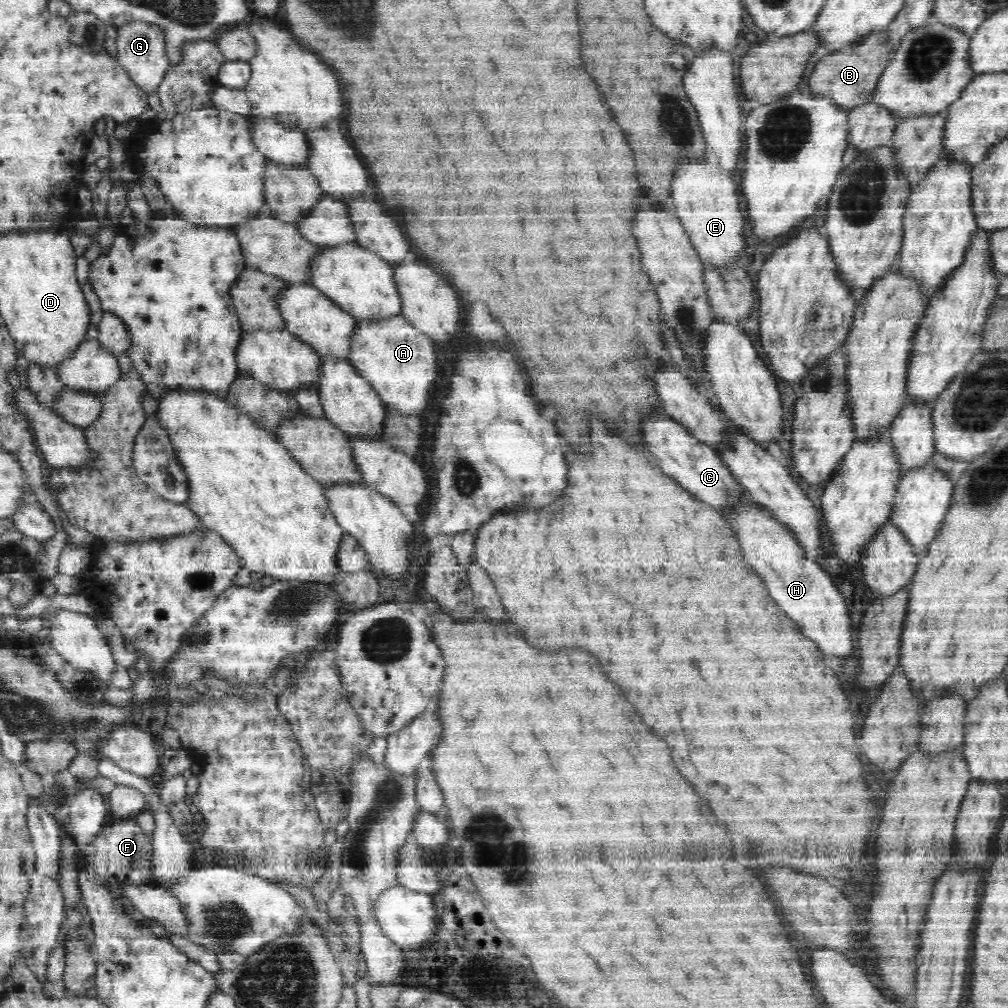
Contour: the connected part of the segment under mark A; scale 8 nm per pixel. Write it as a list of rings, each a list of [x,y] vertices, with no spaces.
[[[402,315],[384,321],[358,321],[353,350],[346,359],[368,379],[385,404],[406,416],[422,416],[440,376],[434,341]]]

